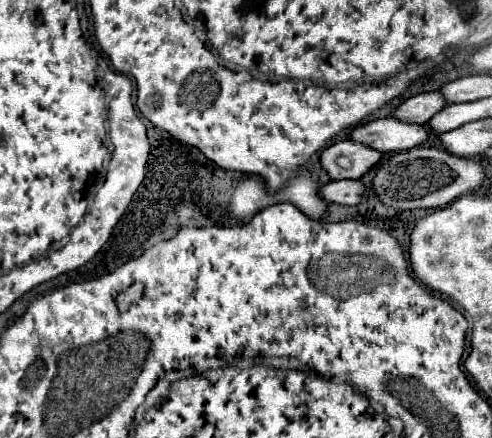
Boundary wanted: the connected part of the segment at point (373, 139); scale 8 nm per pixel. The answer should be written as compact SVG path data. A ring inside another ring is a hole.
M395 118L373 120L357 126L349 132L347 140L369 144L373 150L381 152L401 152L423 144L429 138L429 126L415 126Z

